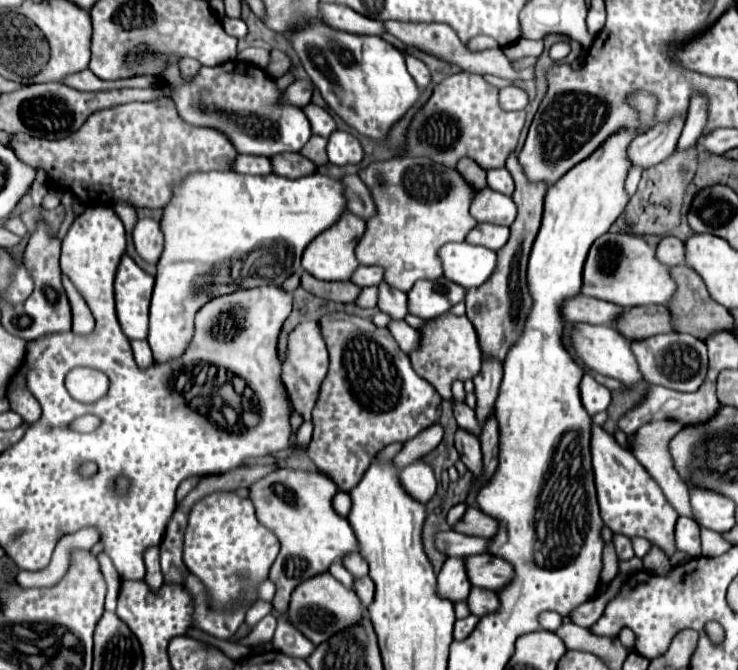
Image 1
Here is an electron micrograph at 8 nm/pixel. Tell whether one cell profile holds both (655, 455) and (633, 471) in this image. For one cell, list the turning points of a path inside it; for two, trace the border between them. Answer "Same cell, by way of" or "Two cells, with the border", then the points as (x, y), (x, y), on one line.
Two cells, with the border (632, 448), (633, 455), (653, 476), (653, 479), (657, 481), (665, 497), (667, 497), (667, 500), (680, 516)

